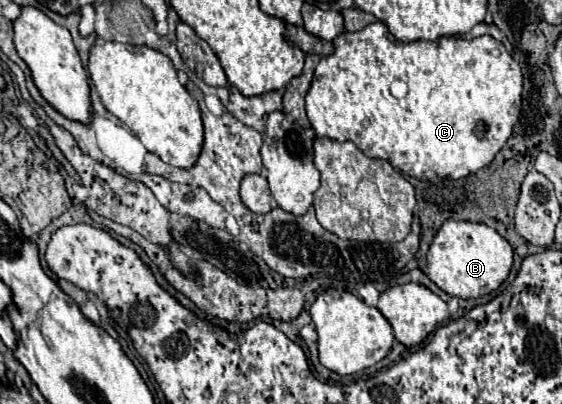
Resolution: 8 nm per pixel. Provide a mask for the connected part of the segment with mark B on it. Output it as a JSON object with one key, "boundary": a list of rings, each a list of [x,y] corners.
{"boundary":[[[445,221],[427,253],[427,277],[451,297],[477,299],[495,291],[513,265],[511,245],[491,227],[471,221]]]}

